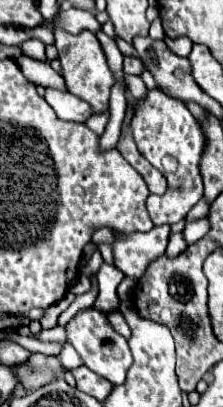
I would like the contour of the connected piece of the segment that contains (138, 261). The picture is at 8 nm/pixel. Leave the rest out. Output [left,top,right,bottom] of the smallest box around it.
[113,225,169,277]

